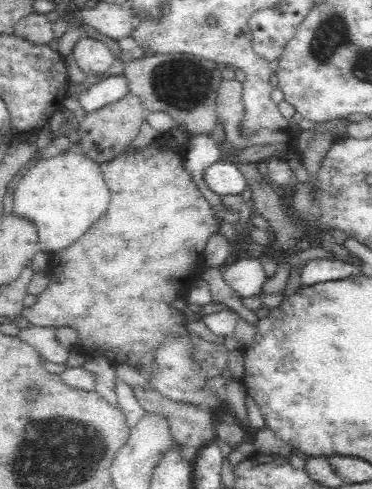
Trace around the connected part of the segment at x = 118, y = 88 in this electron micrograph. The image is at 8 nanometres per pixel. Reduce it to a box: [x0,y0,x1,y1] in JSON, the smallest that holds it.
[76,75,130,114]

